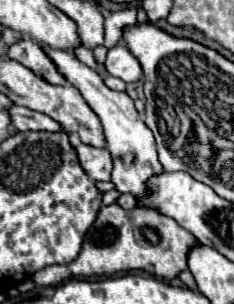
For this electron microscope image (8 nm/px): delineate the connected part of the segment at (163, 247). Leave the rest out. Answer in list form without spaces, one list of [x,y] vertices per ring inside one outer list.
[[[117,203],[101,207],[95,223],[83,239],[79,257],[69,265],[49,265],[33,275],[37,285],[57,285],[71,277],[109,277],[121,271],[147,271],[161,279],[175,279],[187,269],[187,257],[199,241],[179,227],[173,219],[159,215],[155,209],[125,211]]]

